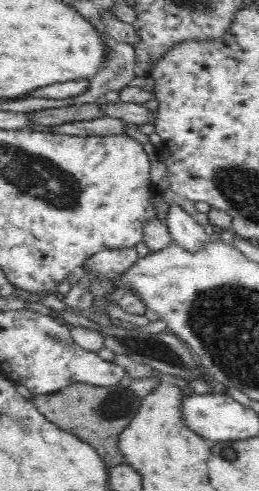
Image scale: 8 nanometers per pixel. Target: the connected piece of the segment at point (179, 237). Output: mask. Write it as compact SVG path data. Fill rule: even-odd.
M170 204L169 208L167 227L171 239L190 251L202 247L210 238L206 234L205 226L198 224L195 216L190 216L182 206Z

